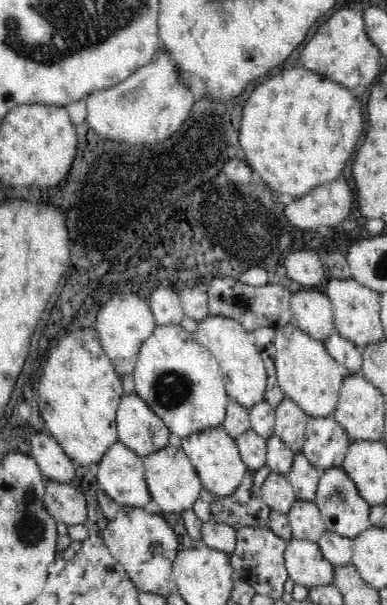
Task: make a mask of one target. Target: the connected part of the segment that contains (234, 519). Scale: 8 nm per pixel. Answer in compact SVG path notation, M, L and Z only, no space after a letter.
M262 467L260 471L248 470L240 487L234 491L234 494L221 498L208 491L202 491L200 497L194 503L194 514L204 522L216 522L230 525L234 530L246 527L267 528L269 526L269 514L271 510L261 499L262 485L270 475L270 467Z

